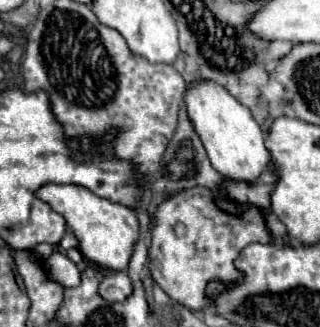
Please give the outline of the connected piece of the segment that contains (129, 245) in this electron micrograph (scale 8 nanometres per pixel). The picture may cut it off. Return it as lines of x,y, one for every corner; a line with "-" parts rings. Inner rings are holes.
43,184
35,196
43,202
47,202
51,206
51,210
55,210
57,214
61,214
67,222
67,228
75,234
77,242
79,242
79,252
89,258
91,262
121,272
127,270
131,252
133,252
133,244
137,240
139,234
139,224
137,224
137,216
129,206
111,202
107,198
101,198
97,194
93,194
91,190
83,188
83,186
75,186
75,184

